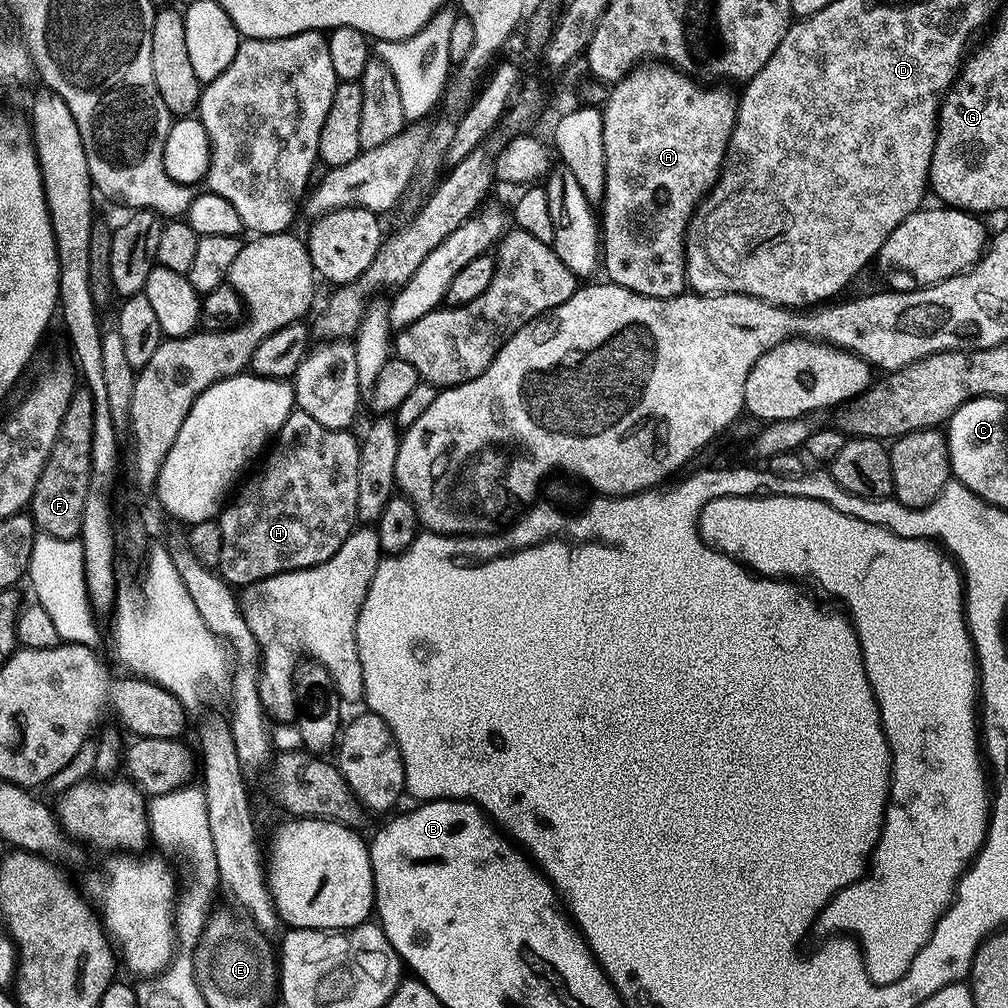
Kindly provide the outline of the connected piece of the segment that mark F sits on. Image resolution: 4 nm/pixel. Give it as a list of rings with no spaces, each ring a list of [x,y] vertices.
[[[76,390],[72,394],[74,406],[68,406],[70,410],[80,410],[80,416],[64,416],[60,419],[58,438],[46,458],[46,466],[38,478],[38,486],[34,486],[30,515],[37,529],[43,535],[62,538],[63,540],[74,540],[80,535],[82,526],[82,510],[86,506],[86,486],[92,477],[92,459],[90,458],[90,446],[92,445],[92,419],[98,411],[97,405],[93,404],[87,390]]]

